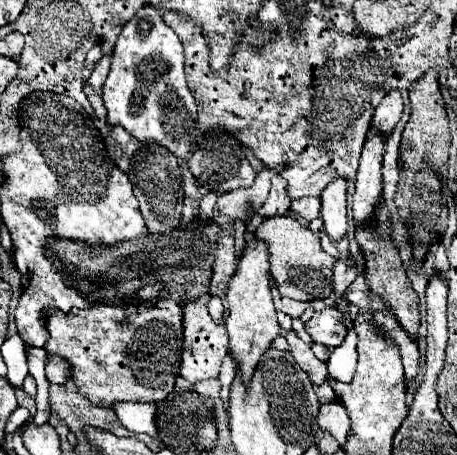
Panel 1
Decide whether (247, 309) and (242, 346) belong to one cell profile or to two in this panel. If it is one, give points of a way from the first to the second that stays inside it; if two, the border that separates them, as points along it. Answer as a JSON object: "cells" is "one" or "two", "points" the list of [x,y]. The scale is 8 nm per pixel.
{"cells":"one","points":[[234,327]]}

